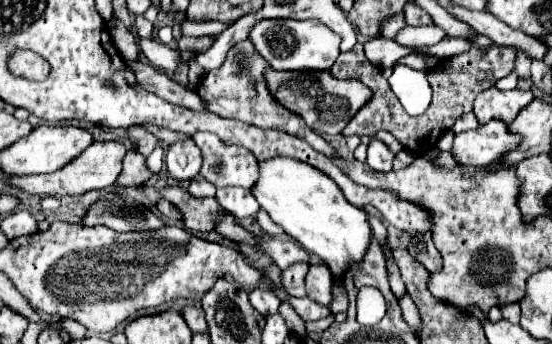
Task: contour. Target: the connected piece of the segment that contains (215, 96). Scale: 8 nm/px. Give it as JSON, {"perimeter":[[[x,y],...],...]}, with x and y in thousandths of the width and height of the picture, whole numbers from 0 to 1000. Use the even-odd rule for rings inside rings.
{"perimeter":[[[451,116],[433,122],[411,151],[408,180],[393,203],[382,203],[371,215],[371,227],[357,250],[357,267],[379,302],[375,308],[379,326],[386,326],[393,337],[429,343],[437,355],[447,355],[447,360],[458,360],[469,372],[498,372],[498,378],[531,390],[531,395],[560,413],[574,442],[589,448],[589,453],[603,453],[607,436],[574,384],[560,378],[553,349],[545,349],[545,337],[538,337],[534,326],[524,326],[509,302],[502,302],[498,279],[487,267],[487,250],[480,244],[480,227],[476,227],[480,198],[487,198],[487,186],[480,186],[480,174],[473,174],[466,145],[458,140],[458,128]]]}

